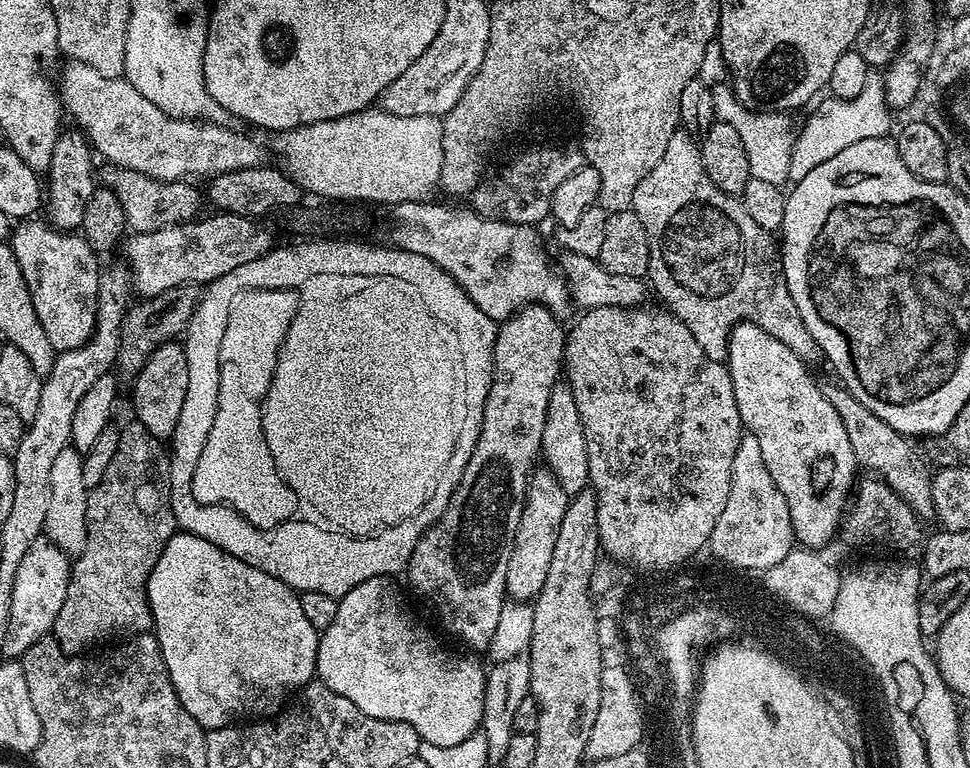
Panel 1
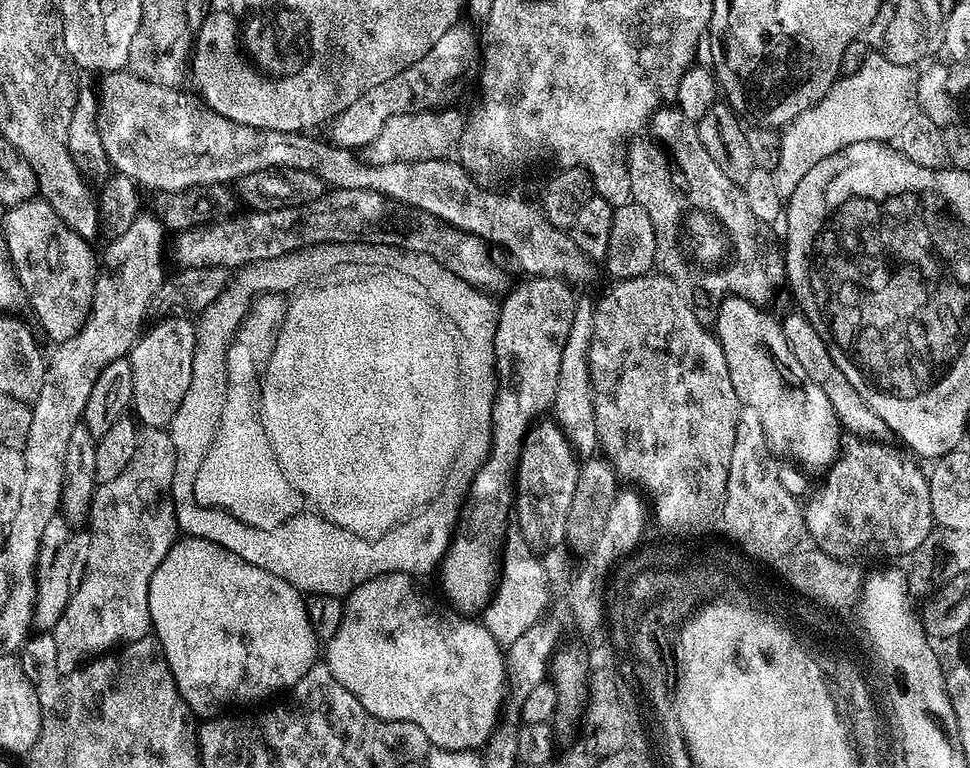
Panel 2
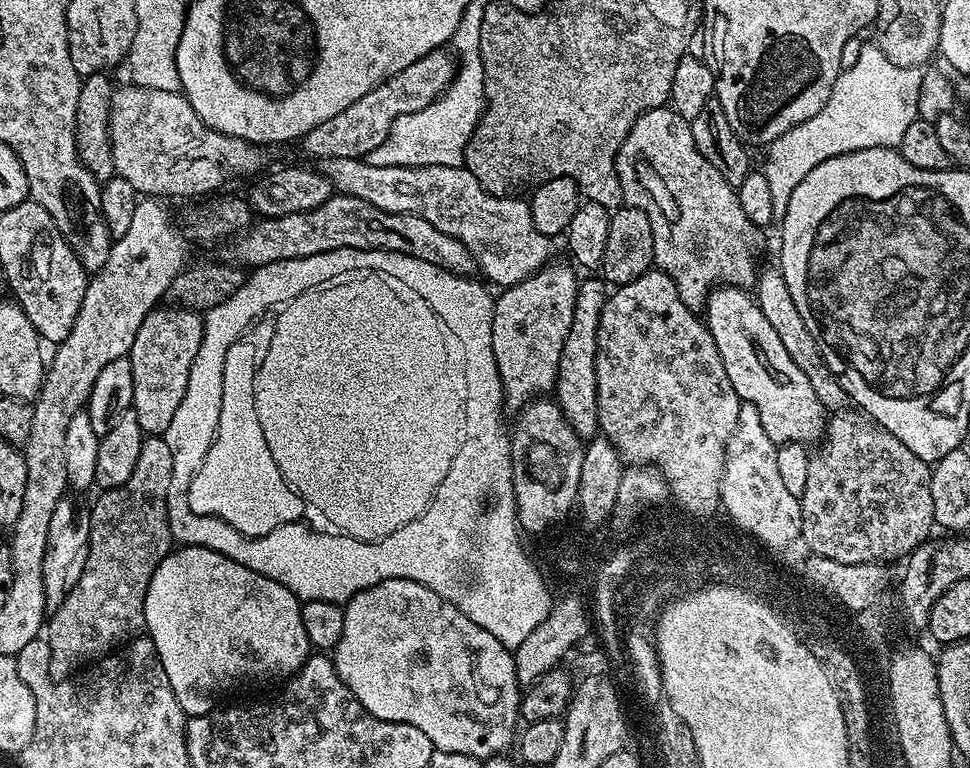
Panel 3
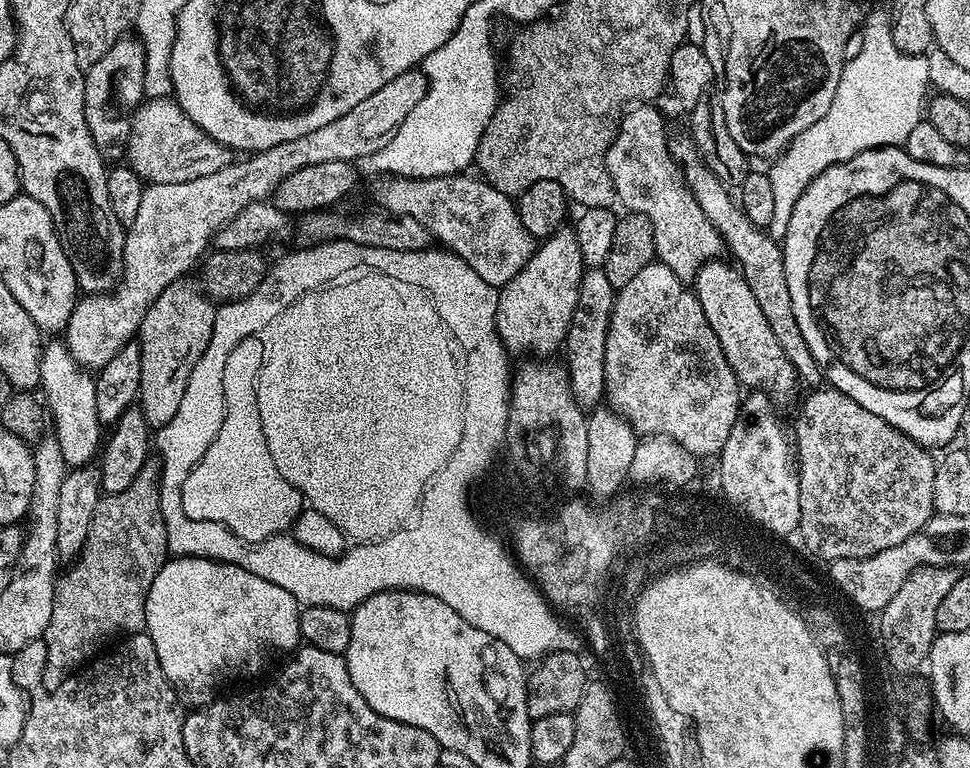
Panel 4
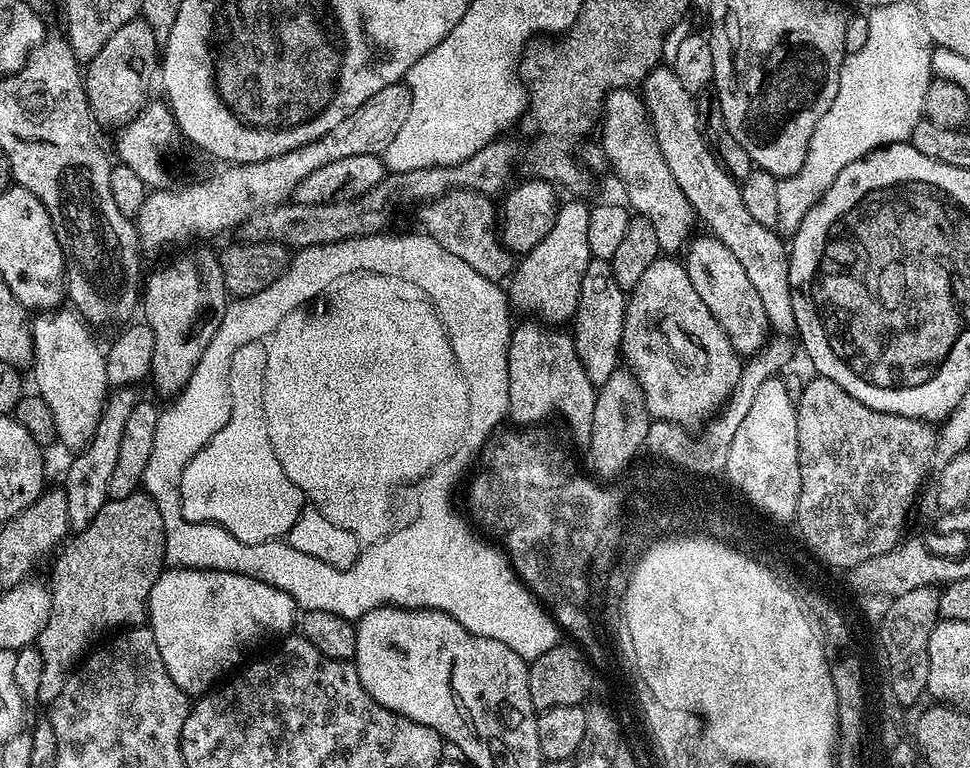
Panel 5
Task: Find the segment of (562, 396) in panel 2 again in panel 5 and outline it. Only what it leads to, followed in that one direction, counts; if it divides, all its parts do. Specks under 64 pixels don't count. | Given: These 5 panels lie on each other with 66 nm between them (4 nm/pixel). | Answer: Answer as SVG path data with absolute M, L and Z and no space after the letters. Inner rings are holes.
M593 259L586 266L586 274L582 274L582 290L578 294L578 306L570 324L570 335L576 347L578 362L582 362L586 378L594 385L604 384L610 374L618 371L622 360L620 342L624 329L625 303L626 294L614 278L611 263Z

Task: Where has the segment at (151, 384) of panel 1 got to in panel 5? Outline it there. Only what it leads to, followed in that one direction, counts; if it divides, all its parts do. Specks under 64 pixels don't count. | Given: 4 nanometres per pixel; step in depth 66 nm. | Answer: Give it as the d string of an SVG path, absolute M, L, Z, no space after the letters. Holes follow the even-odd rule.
M190 252L186 256L180 257L169 268L162 268L154 273L152 277L147 277L146 283L142 288L142 312L146 315L146 323L150 326L150 330L154 330L154 362L152 363L152 371L150 373L150 384L153 384L162 395L167 398L174 398L186 386L186 382L190 382L190 374L194 374L194 366L198 366L198 358L202 358L202 353L206 351L206 346L210 346L210 338L214 338L214 330L218 330L218 322L222 322L222 314L226 310L226 306L230 303L228 289L224 287L224 275L220 266L219 255L213 252Z

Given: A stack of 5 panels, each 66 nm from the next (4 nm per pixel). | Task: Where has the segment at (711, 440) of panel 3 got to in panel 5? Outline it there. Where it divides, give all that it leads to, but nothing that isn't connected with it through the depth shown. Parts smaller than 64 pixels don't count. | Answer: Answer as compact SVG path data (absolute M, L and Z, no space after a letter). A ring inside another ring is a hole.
M661 258L650 262L650 267L642 274L642 278L638 278L638 282L634 285L631 292L627 293L624 306L624 329L622 330L620 342L620 354L627 371L636 377L641 391L644 392L644 404L648 408L649 417L652 420L668 420L672 424L679 424L681 426L696 424L699 420L704 422L716 416L720 409L724 407L724 403L728 401L729 396L732 395L733 390L735 390L742 367L740 353L732 349L730 338L722 330L722 326L718 326L714 314L710 314L710 306L706 306L706 302L702 302L702 298L698 298L698 290L694 290L694 282L690 282L687 267L681 261L679 264L676 258Z

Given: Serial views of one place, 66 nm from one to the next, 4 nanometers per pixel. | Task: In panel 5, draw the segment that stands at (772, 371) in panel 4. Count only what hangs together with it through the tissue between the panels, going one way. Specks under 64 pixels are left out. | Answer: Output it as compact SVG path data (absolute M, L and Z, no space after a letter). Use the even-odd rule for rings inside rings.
M704 234L701 240L693 239L687 245L688 260L686 267L690 282L694 282L694 290L698 290L698 298L710 306L710 314L722 326L722 330L730 338L730 346L739 352L741 357L751 358L769 343L770 329L766 318L766 309L762 307L762 298L750 283L746 269L722 242L711 235Z

